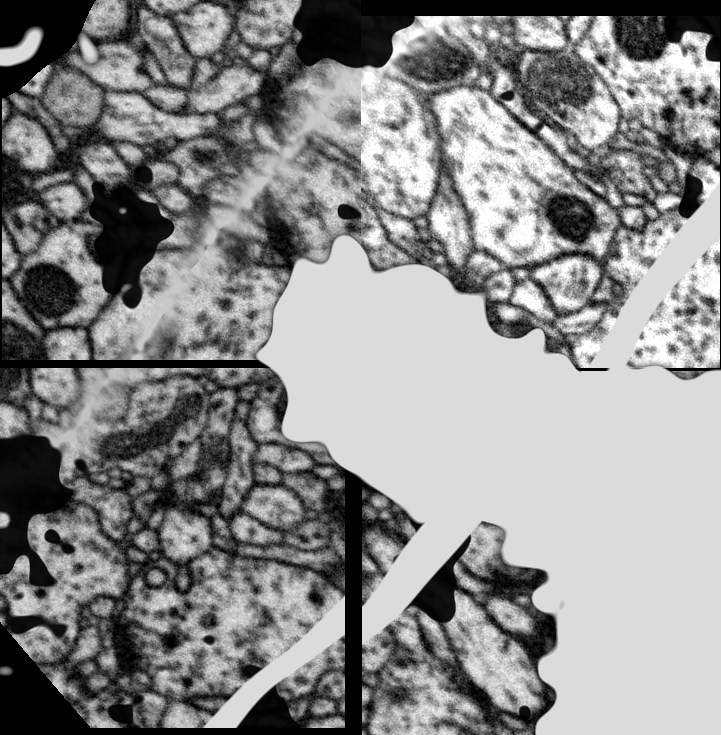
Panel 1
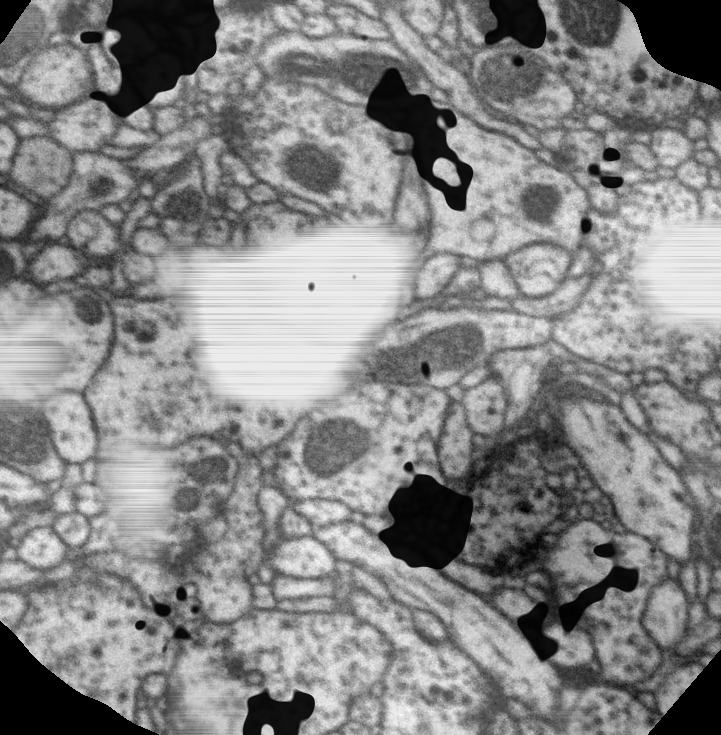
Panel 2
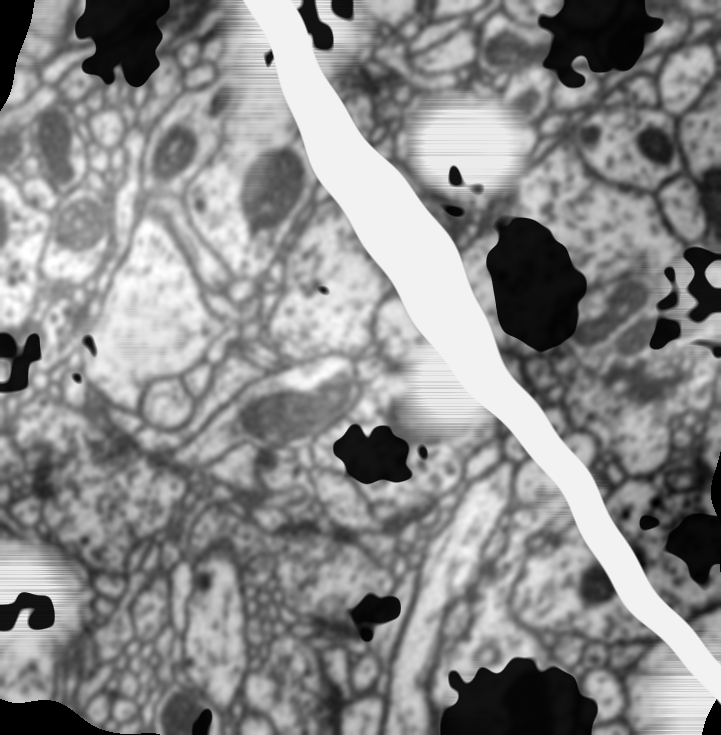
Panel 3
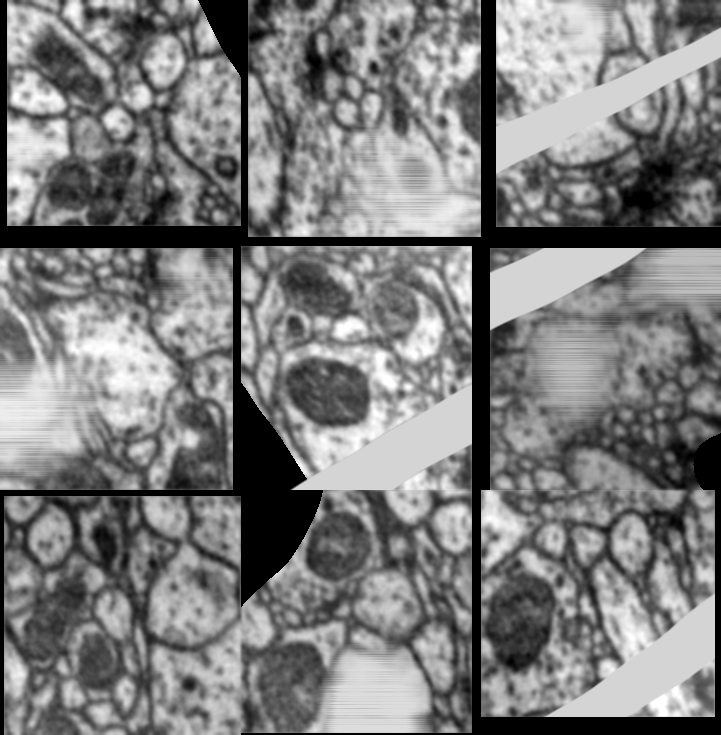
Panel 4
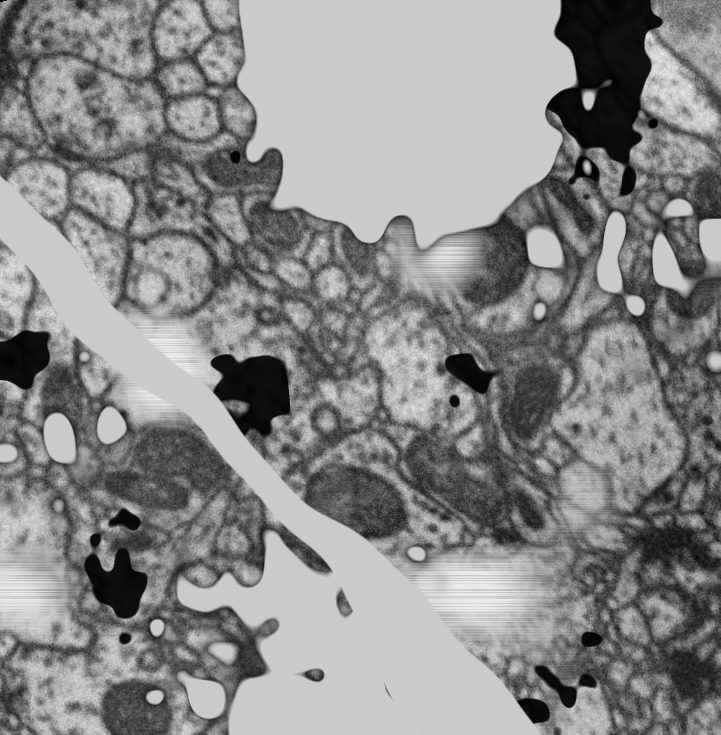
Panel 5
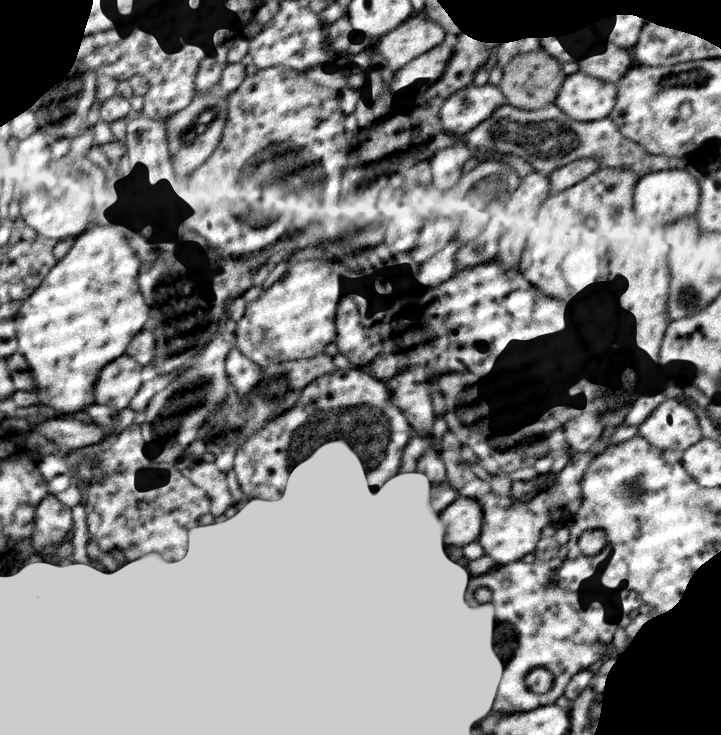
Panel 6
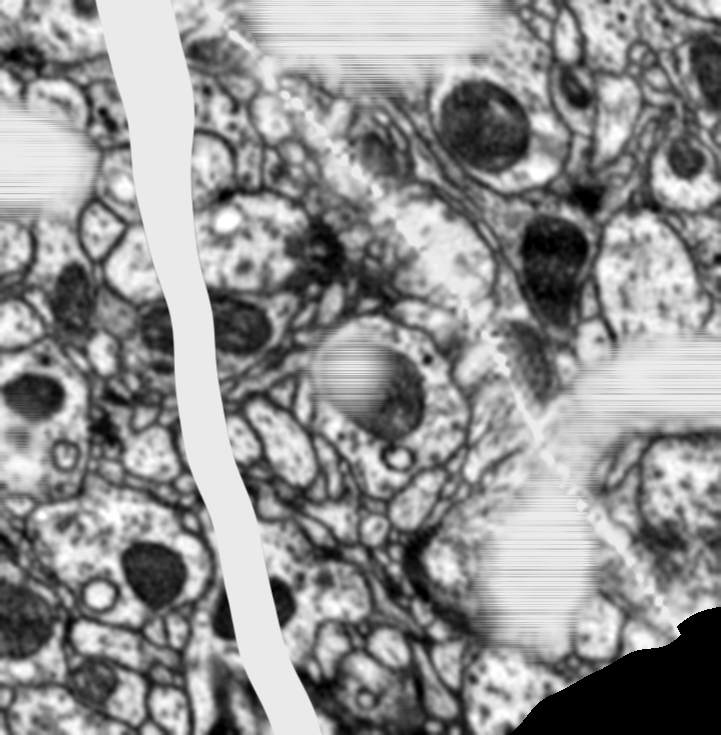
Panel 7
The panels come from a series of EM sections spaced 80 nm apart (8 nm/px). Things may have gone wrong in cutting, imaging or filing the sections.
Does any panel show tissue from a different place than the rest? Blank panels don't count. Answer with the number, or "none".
none

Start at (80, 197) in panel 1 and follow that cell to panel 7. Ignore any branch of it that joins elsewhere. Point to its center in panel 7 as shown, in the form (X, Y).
(268, 113)

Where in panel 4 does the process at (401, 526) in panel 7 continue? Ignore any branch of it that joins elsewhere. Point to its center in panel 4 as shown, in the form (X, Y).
(590, 298)

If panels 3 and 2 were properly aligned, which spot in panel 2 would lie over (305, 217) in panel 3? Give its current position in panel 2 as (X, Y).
(300, 207)

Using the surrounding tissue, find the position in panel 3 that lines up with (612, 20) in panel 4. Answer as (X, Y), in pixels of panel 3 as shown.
(202, 362)

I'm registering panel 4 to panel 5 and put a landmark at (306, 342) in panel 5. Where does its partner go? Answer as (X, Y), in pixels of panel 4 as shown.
(157, 261)

